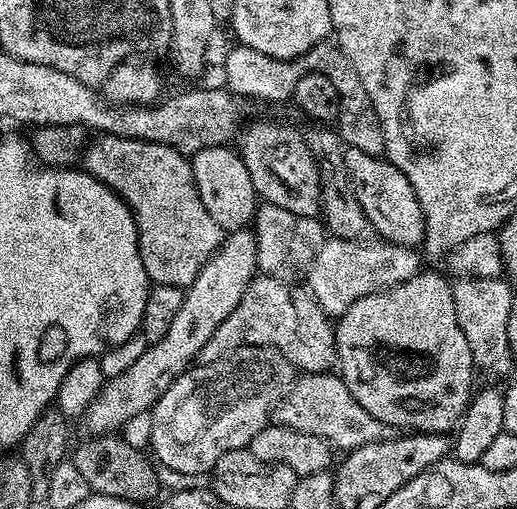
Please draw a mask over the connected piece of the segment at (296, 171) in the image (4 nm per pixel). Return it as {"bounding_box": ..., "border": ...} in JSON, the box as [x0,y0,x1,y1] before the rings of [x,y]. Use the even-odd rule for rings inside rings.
{"bounding_box":[240,120,322,217],"border":[[[254,120],[250,125],[243,127],[240,132],[240,155],[244,166],[248,166],[248,174],[252,178],[255,193],[265,203],[280,206],[297,216],[317,217],[320,212],[322,198],[322,173],[317,159],[310,150],[309,143],[294,128],[286,124],[277,124],[274,120]]]}

